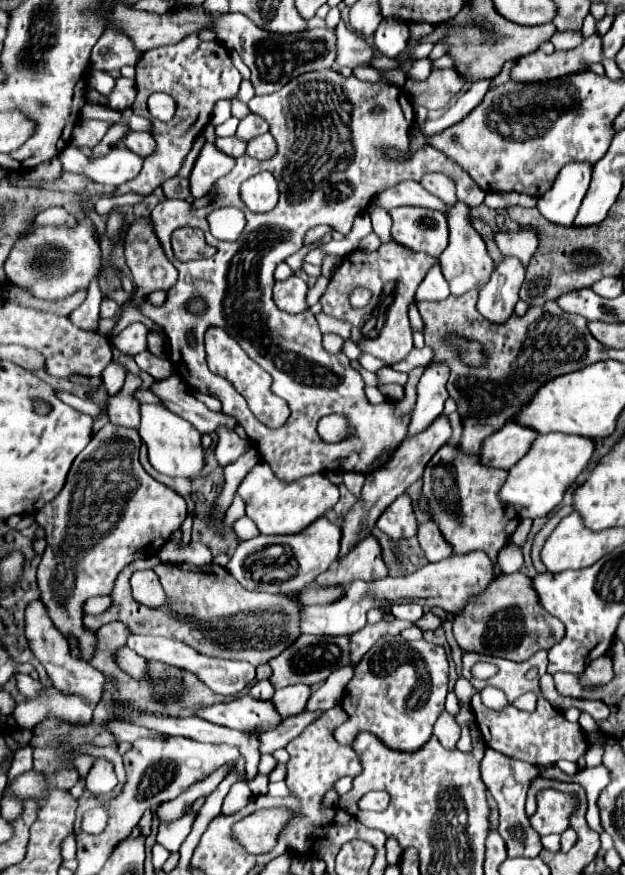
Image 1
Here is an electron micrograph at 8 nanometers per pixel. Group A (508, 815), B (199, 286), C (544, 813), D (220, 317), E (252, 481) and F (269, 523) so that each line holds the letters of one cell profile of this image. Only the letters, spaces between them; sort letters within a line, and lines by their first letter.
A
B D
C
E F

